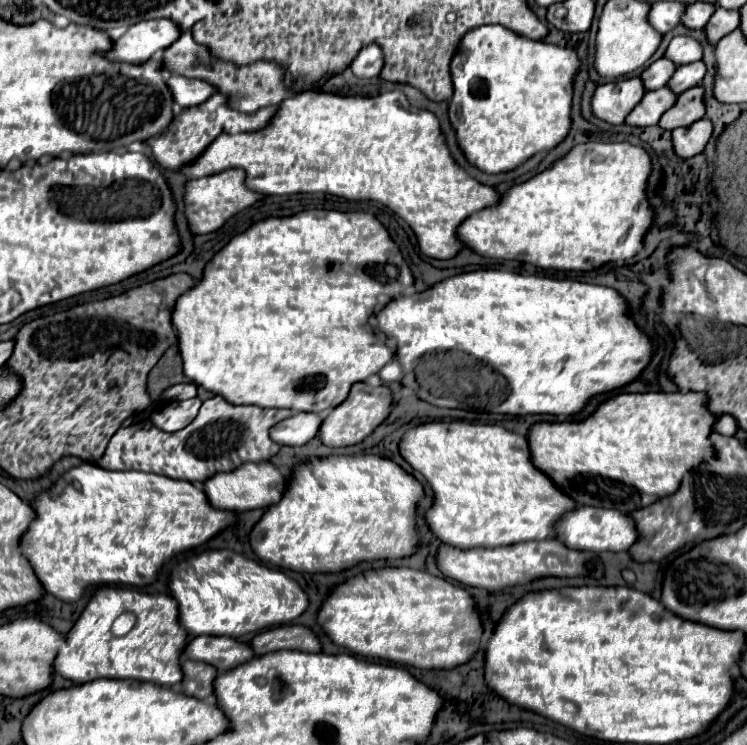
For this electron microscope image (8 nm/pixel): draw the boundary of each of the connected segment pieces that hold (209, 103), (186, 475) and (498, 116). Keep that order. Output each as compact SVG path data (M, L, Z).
M222 94L210 96L204 104L198 104L196 108L186 108L182 112L178 112L172 120L172 124L168 126L168 130L164 130L160 136L148 138L144 140L150 150L152 156L156 160L156 164L160 168L168 168L168 170L176 170L182 164L188 164L188 160L196 160L200 156L200 152L204 152L204 148L208 146L208 142L212 142L220 132L252 132L262 128L264 124L268 124L268 120L274 116L276 108L268 106L268 108L260 108L254 114L242 114L242 112L234 112L226 106L226 98Z
M214 396L206 400L198 416L178 432L162 432L156 426L152 426L150 420L118 428L112 440L108 442L104 456L96 460L96 464L106 470L154 472L174 480L188 480L198 484L218 472L230 472L246 462L262 462L272 458L280 446L270 440L268 430L276 422L292 414L292 410L232 406L224 398Z
M492 24L492 26L478 26L478 28L472 28L464 34L464 38L460 38L458 42L458 48L456 48L456 54L452 56L452 64L450 64L450 72L452 72L452 98L456 100L456 116L452 114L452 128L456 132L456 142L460 146L460 150L464 152L466 160L480 168L482 172L488 172L488 174L498 174L498 172L504 172L504 170L512 170L516 168L518 164L522 164L526 158L530 158L532 154L536 152L544 152L544 150L550 150L554 148L570 130L570 100L572 100L572 76L574 72L578 70L578 58L576 58L576 52L574 50L568 50L568 48L558 48L558 46L552 46L552 44L546 44L546 42L538 42L538 40L530 40L530 38L524 38L524 36L518 36L514 32L510 32L508 28L504 26L498 26L498 24Z

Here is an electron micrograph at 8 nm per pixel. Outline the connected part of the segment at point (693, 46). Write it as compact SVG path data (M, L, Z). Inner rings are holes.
M674 36L664 52L664 58L676 60L676 66L690 64L702 58L702 46L690 36Z

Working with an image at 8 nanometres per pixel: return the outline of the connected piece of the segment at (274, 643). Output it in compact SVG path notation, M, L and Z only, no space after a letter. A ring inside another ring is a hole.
M276 626L258 632L248 646L252 648L254 654L268 654L276 650L300 650L300 652L320 652L320 642L318 638L304 626Z

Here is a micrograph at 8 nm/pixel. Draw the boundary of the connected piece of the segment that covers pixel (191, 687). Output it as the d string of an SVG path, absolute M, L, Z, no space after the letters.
M180 658L180 666L182 666L180 682L182 692L198 700L212 698L212 678L218 674L216 668L210 668L204 662L194 662L188 658Z

